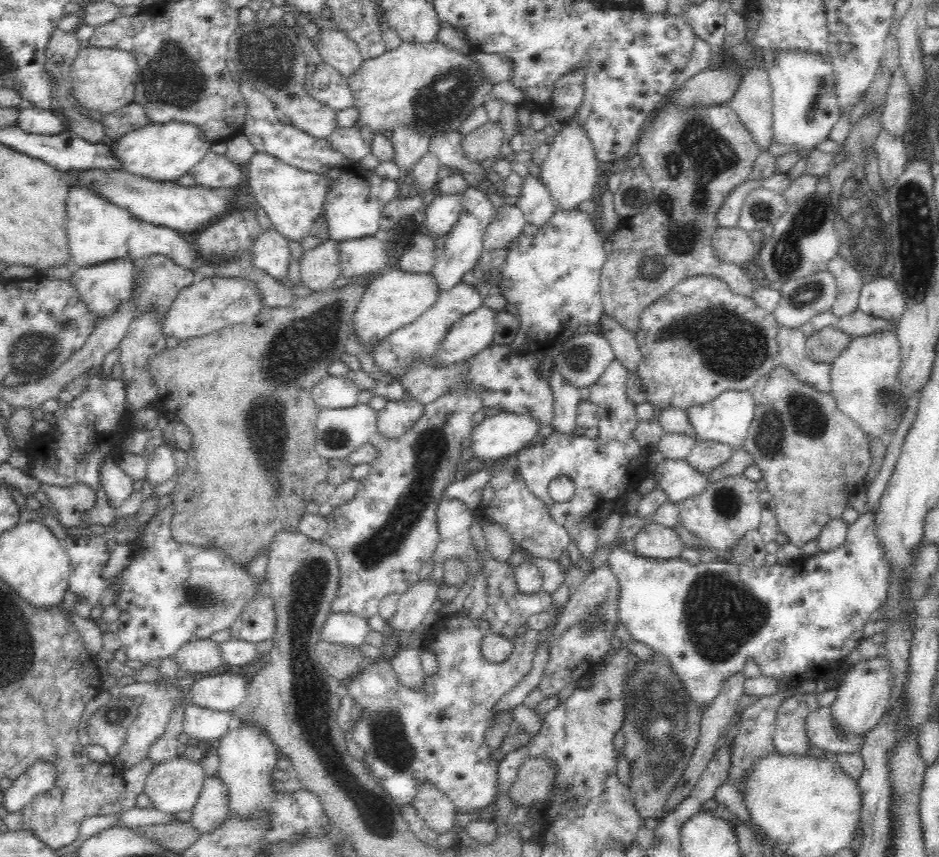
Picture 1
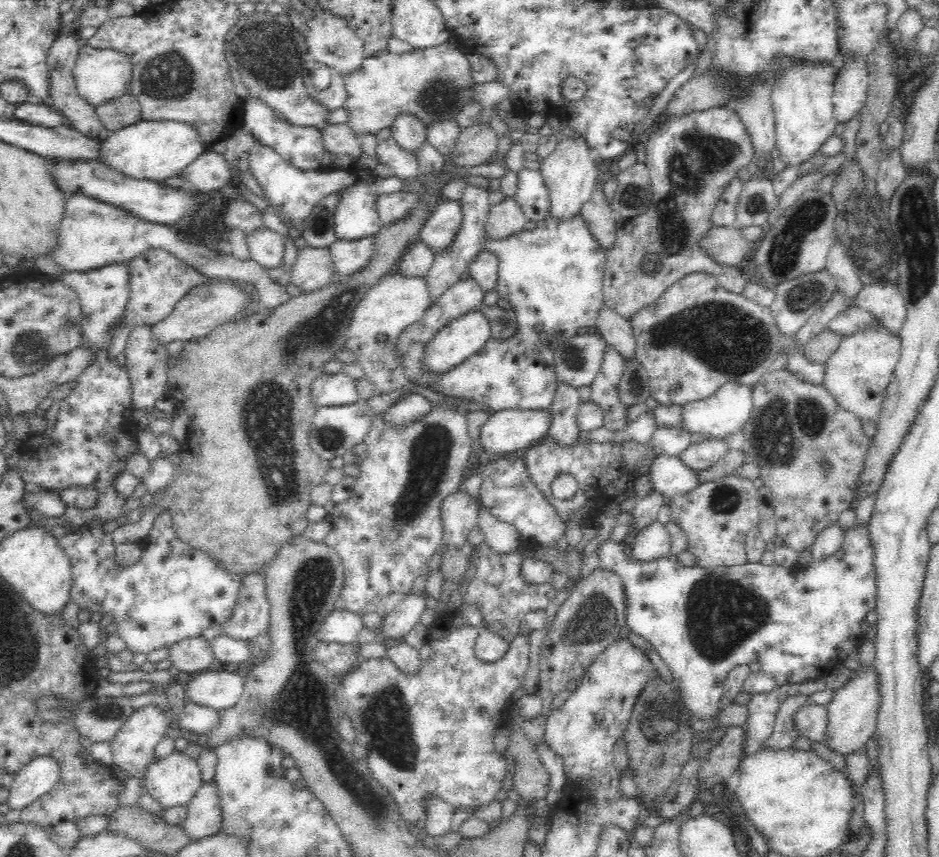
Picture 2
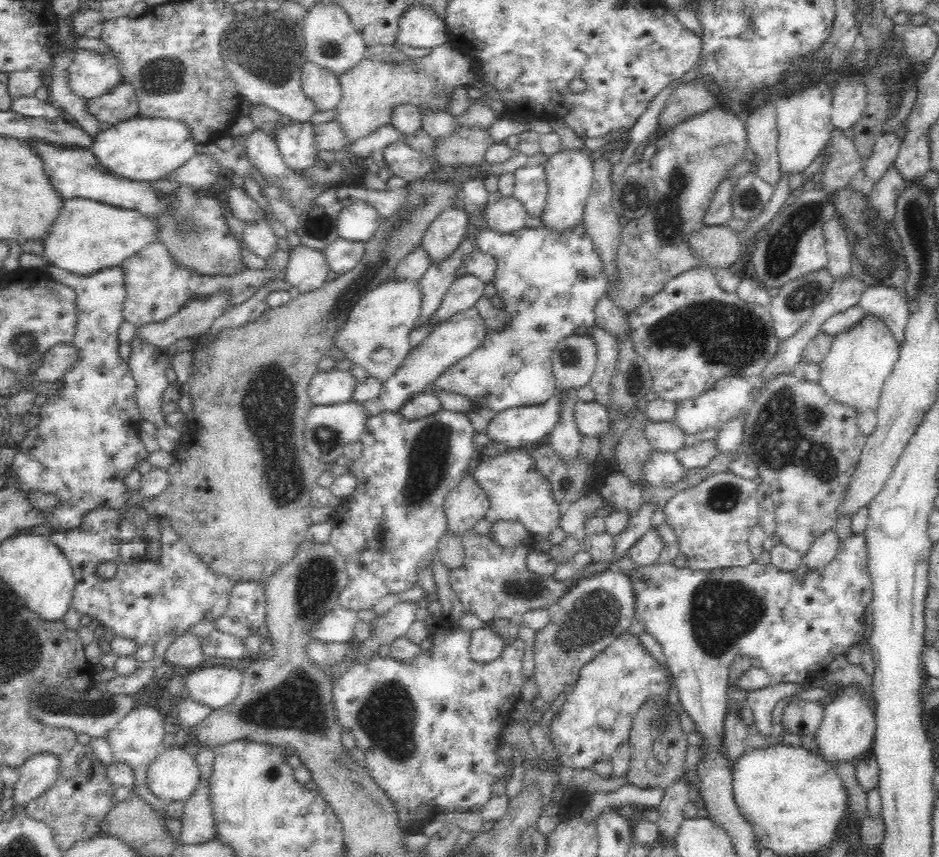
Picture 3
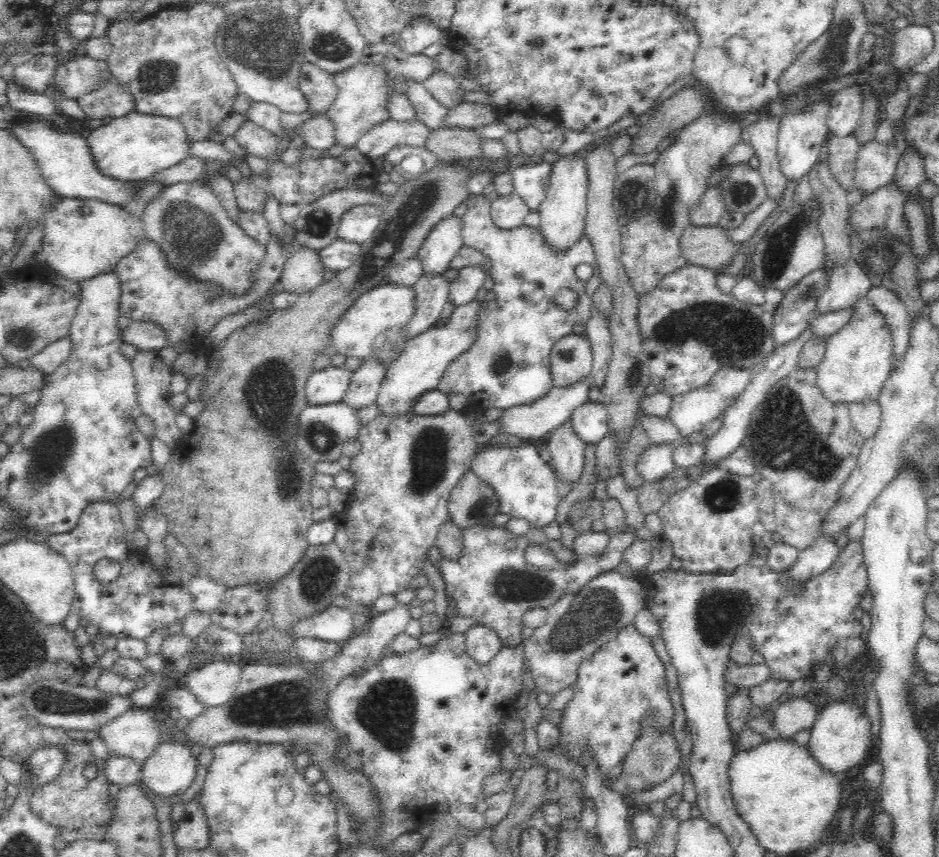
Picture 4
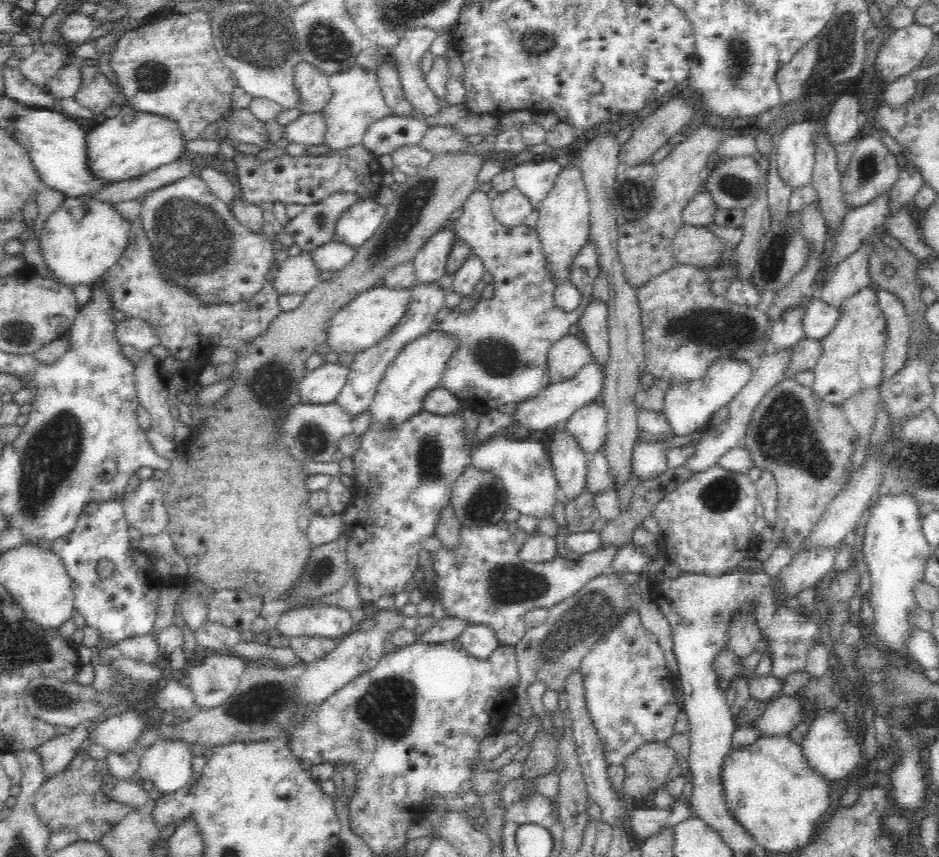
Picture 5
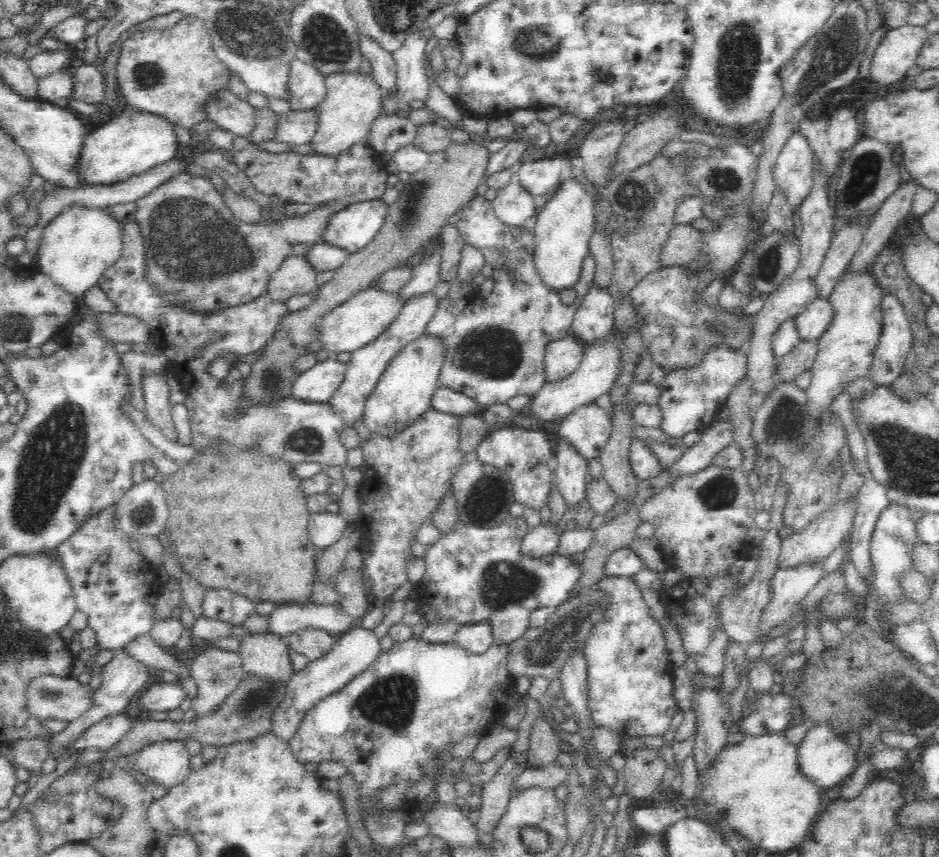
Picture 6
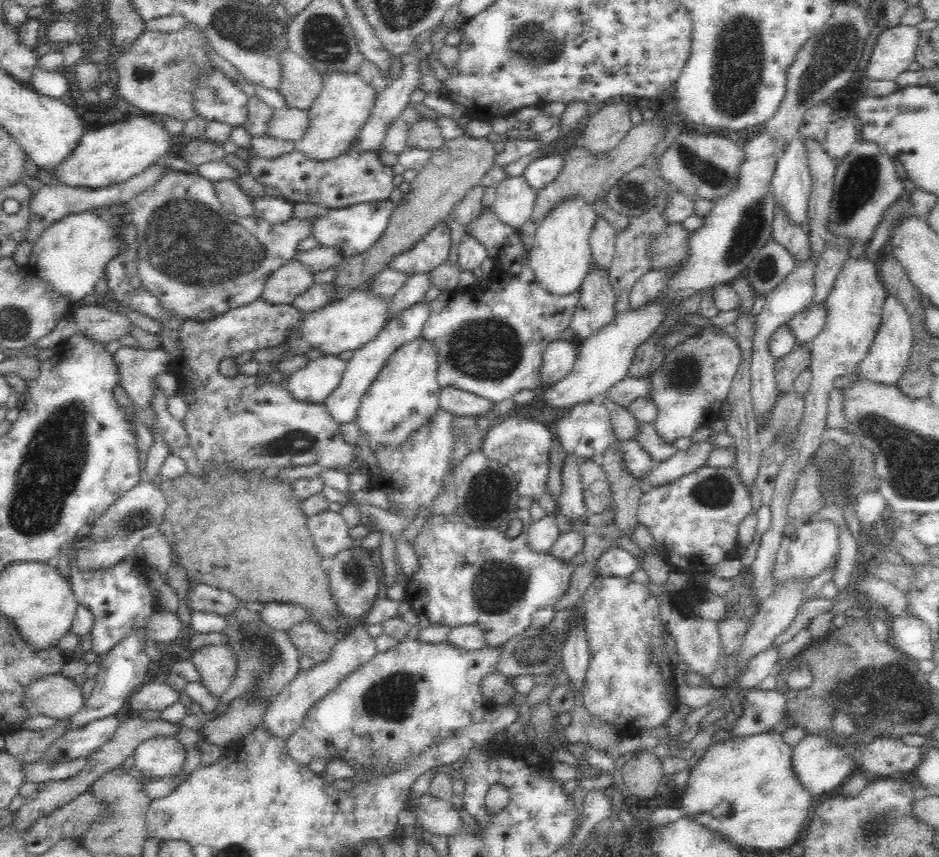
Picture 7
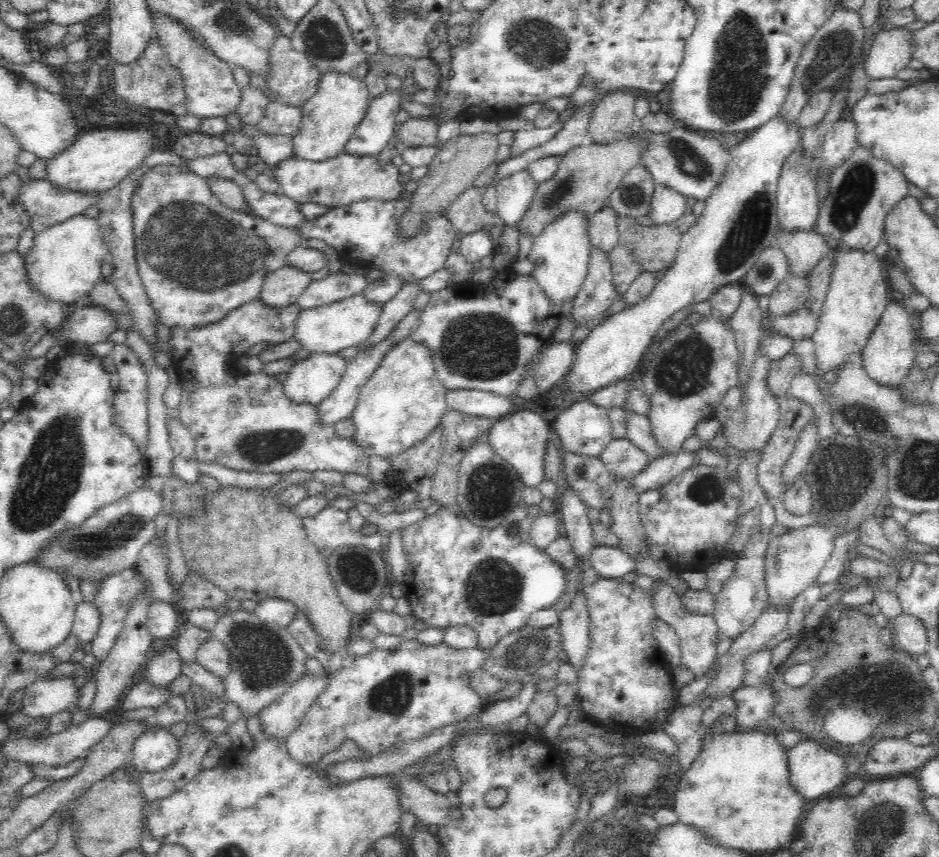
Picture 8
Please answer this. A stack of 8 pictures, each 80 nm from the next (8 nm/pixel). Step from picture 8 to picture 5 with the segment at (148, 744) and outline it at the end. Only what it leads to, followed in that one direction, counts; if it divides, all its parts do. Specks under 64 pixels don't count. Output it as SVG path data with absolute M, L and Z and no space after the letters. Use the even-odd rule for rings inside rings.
M160 740L139 753L137 773L148 786L163 794L186 786L195 776L191 769L193 753L181 740Z

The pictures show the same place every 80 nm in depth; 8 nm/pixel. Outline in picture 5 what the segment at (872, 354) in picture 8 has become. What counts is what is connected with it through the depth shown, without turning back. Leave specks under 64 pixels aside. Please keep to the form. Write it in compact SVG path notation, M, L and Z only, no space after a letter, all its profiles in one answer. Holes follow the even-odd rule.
M878 288L878 302L886 322L886 344L883 348L882 380L893 378L907 364L911 329L903 302L891 292Z

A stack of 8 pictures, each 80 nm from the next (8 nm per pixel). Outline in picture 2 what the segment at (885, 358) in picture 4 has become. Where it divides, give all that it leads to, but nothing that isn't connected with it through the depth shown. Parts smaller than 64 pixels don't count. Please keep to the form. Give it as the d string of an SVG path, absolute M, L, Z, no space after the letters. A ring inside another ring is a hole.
M878 321L870 328L864 328L854 334L843 335L838 342L838 348L828 356L822 365L823 386L836 400L840 407L850 409L860 419L874 419L877 424L879 408L881 407L886 386L892 378L893 370L901 354L899 336L890 332Z

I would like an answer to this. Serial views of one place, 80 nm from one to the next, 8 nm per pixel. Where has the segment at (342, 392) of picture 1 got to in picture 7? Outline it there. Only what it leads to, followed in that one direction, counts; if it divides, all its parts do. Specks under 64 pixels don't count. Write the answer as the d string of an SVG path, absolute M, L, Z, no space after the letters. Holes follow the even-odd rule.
M324 355L292 371L288 379L288 393L298 401L321 404L342 380L346 361L338 355Z

